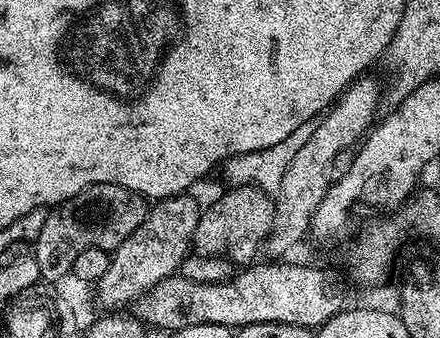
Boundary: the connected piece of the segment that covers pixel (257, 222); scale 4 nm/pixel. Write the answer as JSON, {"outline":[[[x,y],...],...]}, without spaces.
{"outline":[[[253,184],[235,186],[225,192],[227,194],[220,195],[207,210],[205,207],[199,213],[193,249],[200,254],[226,258],[239,267],[246,268],[259,257],[258,253],[263,253],[264,243],[274,226],[274,198]]]}

